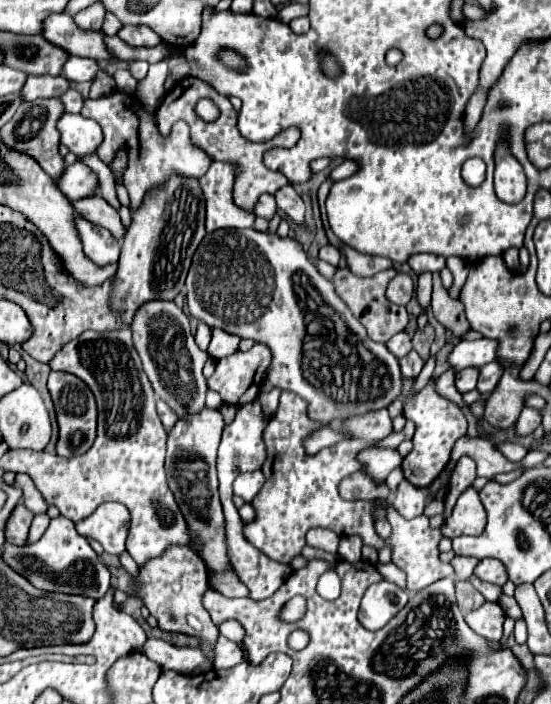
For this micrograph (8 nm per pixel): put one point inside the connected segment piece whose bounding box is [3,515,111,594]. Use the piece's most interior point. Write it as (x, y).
(63, 556)

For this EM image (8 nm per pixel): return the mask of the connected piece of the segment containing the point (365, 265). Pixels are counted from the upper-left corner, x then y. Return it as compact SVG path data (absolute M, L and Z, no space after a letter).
M325 221L325 231L327 231L327 237L329 237L329 243L331 243L333 247L339 247L341 255L345 257L347 269L349 269L351 273L355 273L357 277L373 277L373 275L377 275L379 271L387 271L387 269L393 267L393 263L387 258L381 258L381 263L369 263L369 257L363 257L361 253L349 249L345 243L341 243L341 241L333 235L333 231L331 231L331 227L327 225L327 221Z

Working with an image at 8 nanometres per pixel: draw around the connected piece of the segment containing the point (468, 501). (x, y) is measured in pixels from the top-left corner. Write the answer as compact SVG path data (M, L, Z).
M467 487L459 495L451 517L443 523L441 533L451 539L457 535L481 535L485 529L485 521L487 513L481 505L479 491L475 487Z

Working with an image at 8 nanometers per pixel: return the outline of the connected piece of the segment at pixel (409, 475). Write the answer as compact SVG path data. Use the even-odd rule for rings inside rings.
M415 377L403 379L401 387L401 401L403 401L403 417L411 419L415 423L415 435L413 435L413 451L403 459L401 467L405 473L405 479L417 487L427 487L447 465L453 443L467 433L467 419L463 415L463 409L441 397L435 391L435 379L429 379L429 383L421 391L413 391Z

